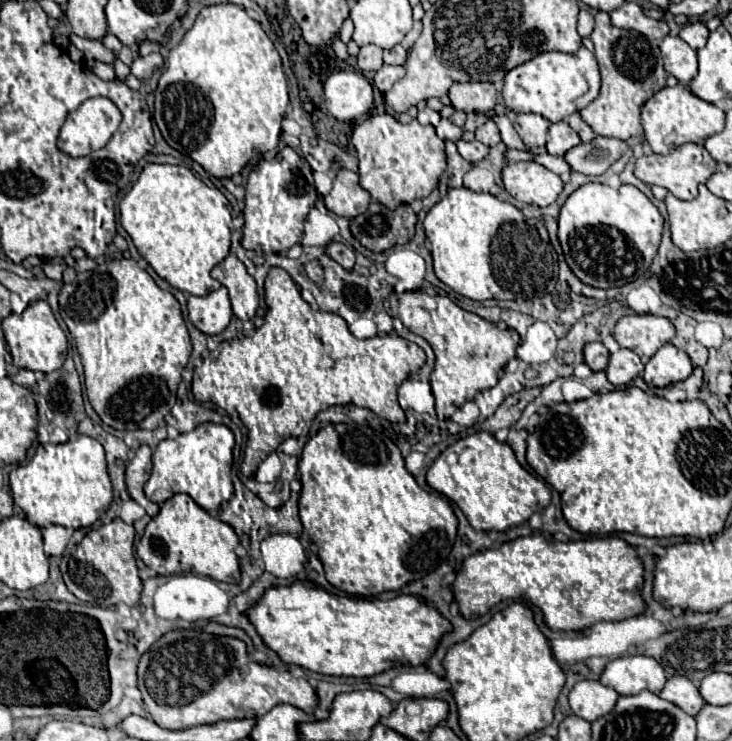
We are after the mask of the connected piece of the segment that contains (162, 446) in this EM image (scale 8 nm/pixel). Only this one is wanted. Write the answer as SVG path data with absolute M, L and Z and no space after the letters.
M202 423L196 429L178 435L176 439L160 441L152 455L152 475L144 485L146 497L160 505L176 493L186 493L202 509L216 513L222 502L228 501L234 492L231 478L234 445L232 431L218 423Z

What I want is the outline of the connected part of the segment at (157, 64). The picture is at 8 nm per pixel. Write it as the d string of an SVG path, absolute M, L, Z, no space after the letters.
M150 53L150 55L146 55L146 57L138 57L138 59L132 63L130 69L132 69L132 75L134 75L136 79L144 81L144 79L148 79L156 69L160 69L162 63L164 63L164 59L162 59L160 53Z

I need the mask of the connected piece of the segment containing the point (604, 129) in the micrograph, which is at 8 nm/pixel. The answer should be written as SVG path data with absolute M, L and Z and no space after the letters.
M608 13L596 15L596 27L590 35L596 47L596 59L602 73L600 95L580 111L582 119L592 127L596 135L628 139L642 133L640 109L654 93L666 85L668 73L662 65L662 55L656 47L650 47L648 39L634 29L620 29L610 23Z

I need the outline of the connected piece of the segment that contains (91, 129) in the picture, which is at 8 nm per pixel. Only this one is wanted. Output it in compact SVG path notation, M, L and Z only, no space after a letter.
M92 97L92 99L84 101L76 111L72 111L66 117L66 121L60 129L60 135L58 135L58 149L64 155L70 155L70 157L90 155L90 153L102 149L110 141L110 137L118 131L120 121L122 121L122 113L120 113L120 109L116 107L116 103L112 99Z

